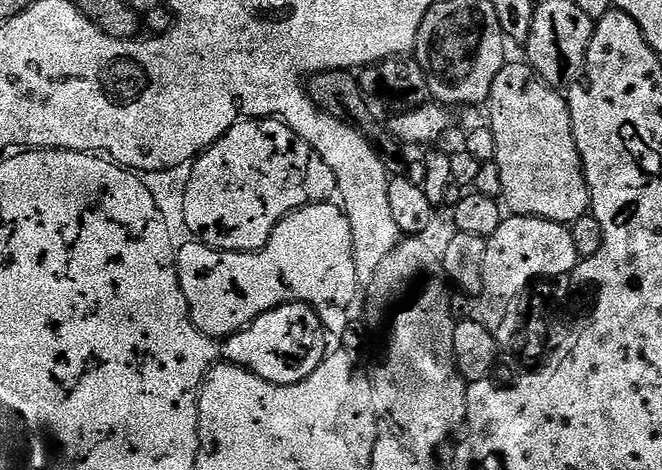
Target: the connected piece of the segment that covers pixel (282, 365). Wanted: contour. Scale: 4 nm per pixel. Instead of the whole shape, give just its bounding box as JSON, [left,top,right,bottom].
[221,304,330,385]

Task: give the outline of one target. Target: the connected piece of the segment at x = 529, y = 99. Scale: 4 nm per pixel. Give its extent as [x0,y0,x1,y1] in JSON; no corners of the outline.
[490,63,592,226]

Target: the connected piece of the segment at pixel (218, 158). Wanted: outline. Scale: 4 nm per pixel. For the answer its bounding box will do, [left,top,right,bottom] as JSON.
[188,118,338,248]

